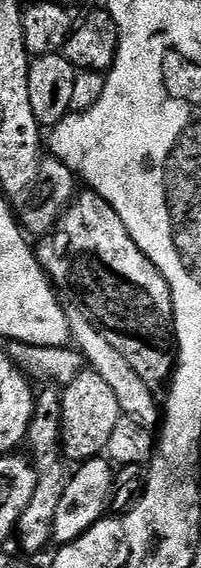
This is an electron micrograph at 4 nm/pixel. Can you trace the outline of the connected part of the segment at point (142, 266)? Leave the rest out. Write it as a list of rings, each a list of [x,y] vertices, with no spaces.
[[[82,191],[42,244],[35,252],[41,267],[81,299],[80,307],[127,358],[132,370],[152,386],[166,383],[175,369],[173,295],[113,207],[96,192]]]

